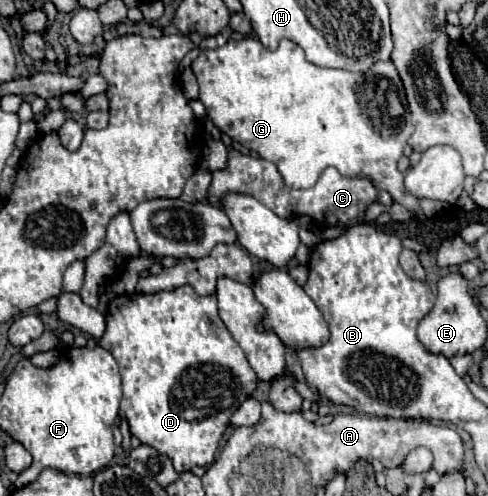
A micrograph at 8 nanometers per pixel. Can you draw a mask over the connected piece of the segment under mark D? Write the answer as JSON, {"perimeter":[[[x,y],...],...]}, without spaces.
{"perimeter":[[[192,286],[156,294],[120,294],[108,302],[106,332],[100,338],[100,346],[110,350],[120,366],[124,386],[120,412],[126,416],[132,436],[166,454],[178,472],[194,466],[210,466],[228,430],[230,416],[258,384],[258,376],[250,368],[242,348],[218,318],[216,294],[198,296]]]}

